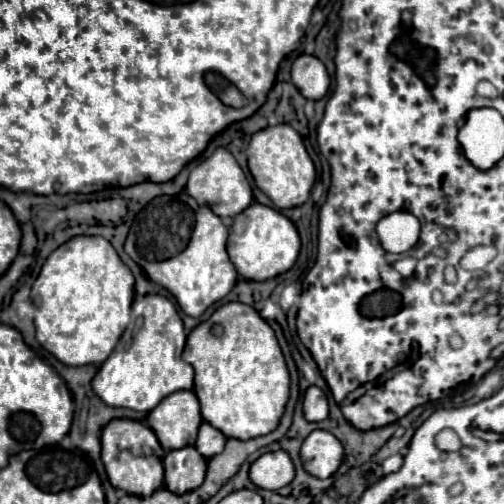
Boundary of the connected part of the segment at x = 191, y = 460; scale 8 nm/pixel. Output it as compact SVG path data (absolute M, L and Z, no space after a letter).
M183 447L169 451L163 459L165 467L165 487L175 495L197 489L207 471L207 459L195 447Z

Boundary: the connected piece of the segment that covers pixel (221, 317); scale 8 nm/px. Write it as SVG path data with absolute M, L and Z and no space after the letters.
M231 301L219 307L207 321L197 325L189 333L183 359L195 369L193 391L201 403L203 419L209 425L217 427L225 437L253 439L257 435L267 435L277 429L277 423L281 421L291 391L289 369L285 365L285 357L281 353L273 329L265 323L265 319L261 319L261 315L251 305Z

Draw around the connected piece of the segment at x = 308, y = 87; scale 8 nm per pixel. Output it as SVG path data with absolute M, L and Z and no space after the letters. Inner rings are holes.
M299 55L293 61L291 77L293 77L293 85L301 91L301 95L313 101L321 99L329 89L327 69L313 55Z

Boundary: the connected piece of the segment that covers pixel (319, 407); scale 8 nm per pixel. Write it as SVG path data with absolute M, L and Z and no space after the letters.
M311 385L305 393L303 399L303 411L305 411L305 419L307 421L323 421L329 415L329 401L327 395L323 393L323 389Z

